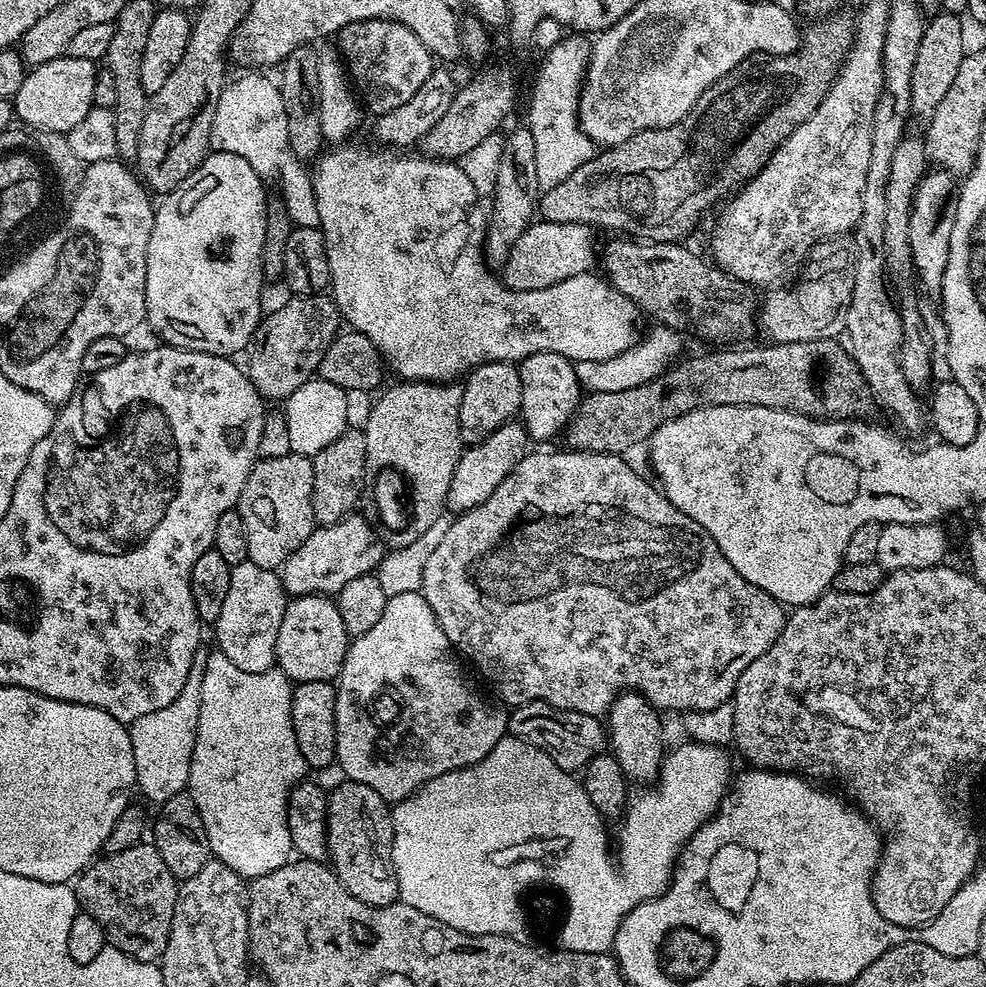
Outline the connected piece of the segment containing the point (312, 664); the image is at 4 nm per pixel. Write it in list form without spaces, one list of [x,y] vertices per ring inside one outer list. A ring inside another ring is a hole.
[[[297,596],[289,599],[282,626],[278,626],[275,667],[293,685],[302,682],[332,682],[339,677],[350,637],[342,626],[335,599],[327,596]]]

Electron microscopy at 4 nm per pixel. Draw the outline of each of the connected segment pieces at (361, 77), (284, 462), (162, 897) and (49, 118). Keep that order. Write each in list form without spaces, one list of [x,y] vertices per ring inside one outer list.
[[[363,20],[346,26],[338,34],[340,52],[346,71],[362,101],[372,114],[398,110],[410,102],[432,77],[434,57],[422,38],[393,20]]]
[[[292,452],[282,458],[257,459],[252,465],[240,495],[238,511],[246,525],[248,559],[254,562],[254,566],[279,570],[286,558],[290,558],[290,554],[310,538],[314,527],[313,486],[314,470],[310,456]]]
[[[141,842],[130,850],[101,855],[76,877],[74,887],[79,907],[102,926],[111,947],[135,960],[159,961],[170,934],[178,881],[162,862],[155,843]]]
[[[67,54],[45,64],[35,65],[25,75],[21,88],[14,97],[14,116],[29,129],[45,128],[51,132],[68,133],[94,107],[94,82],[97,65],[86,58],[74,58]]]

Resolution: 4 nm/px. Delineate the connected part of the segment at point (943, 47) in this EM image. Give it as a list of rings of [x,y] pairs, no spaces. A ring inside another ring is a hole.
[[[945,11],[936,15],[940,16],[934,17],[932,21],[929,19],[924,25],[912,78],[911,115],[921,116],[921,121],[924,122],[931,120],[938,110],[938,102],[942,102],[950,86],[954,86],[954,78],[958,75],[958,68],[962,66],[966,55],[963,19]]]

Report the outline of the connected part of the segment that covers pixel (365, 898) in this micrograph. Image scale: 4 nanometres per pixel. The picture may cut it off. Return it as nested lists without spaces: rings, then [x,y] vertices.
[[[345,779],[328,792],[328,856],[336,876],[362,902],[370,906],[397,903],[400,891],[392,861],[392,813],[389,805],[370,786]]]

